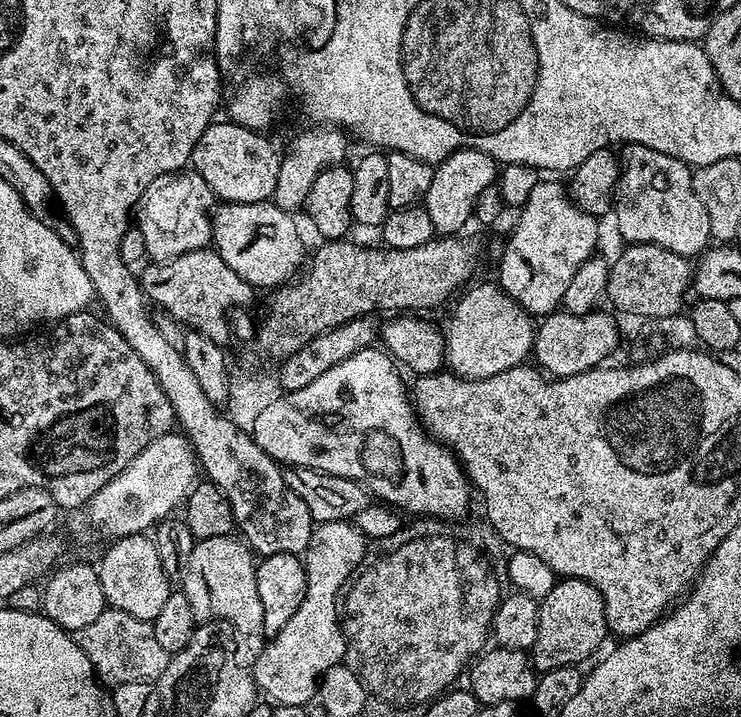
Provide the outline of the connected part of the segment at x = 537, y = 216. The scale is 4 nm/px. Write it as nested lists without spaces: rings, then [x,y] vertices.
[[[542,178],[538,186],[534,186],[530,199],[519,209],[517,216],[520,217],[516,220],[516,229],[513,230],[512,237],[509,238],[508,245],[500,256],[500,277],[498,277],[500,287],[506,295],[514,298],[514,302],[521,304],[536,318],[549,316],[563,305],[566,286],[574,282],[578,266],[582,266],[582,262],[589,260],[597,251],[596,243],[600,240],[601,221],[583,212],[572,200],[567,187],[556,180],[559,179]]]

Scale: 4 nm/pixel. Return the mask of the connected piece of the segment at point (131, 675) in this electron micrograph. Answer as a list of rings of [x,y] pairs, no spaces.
[[[105,607],[104,612],[98,614],[94,622],[90,622],[90,626],[82,626],[82,630],[74,634],[74,639],[76,645],[86,654],[86,658],[90,658],[90,666],[95,670],[97,680],[109,689],[122,686],[126,682],[159,681],[170,659],[170,653],[162,650],[158,638],[154,638],[154,630],[149,621],[134,618],[134,614],[126,614],[117,608]]]

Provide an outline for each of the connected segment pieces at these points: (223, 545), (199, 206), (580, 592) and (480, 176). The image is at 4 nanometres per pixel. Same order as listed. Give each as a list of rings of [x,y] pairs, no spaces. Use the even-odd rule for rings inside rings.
[[[231,534],[196,540],[182,573],[182,581],[184,580],[182,591],[186,594],[190,610],[194,610],[197,621],[223,622],[231,626],[235,635],[243,643],[245,640],[252,650],[259,649],[266,640],[262,598],[258,598],[256,566],[257,561],[254,559],[252,549],[243,539]]]
[[[181,170],[171,176],[154,178],[154,182],[150,182],[150,186],[142,194],[134,216],[138,221],[138,227],[142,230],[142,238],[146,238],[149,257],[156,262],[167,262],[176,256],[211,245],[213,212],[214,195],[207,182],[193,170]]]
[[[560,578],[556,585],[546,594],[546,598],[539,601],[540,613],[538,614],[538,638],[530,650],[532,664],[537,673],[543,674],[561,668],[567,664],[573,666],[583,665],[583,660],[588,660],[604,644],[604,639],[609,639],[608,623],[606,622],[606,606],[602,594],[590,582],[578,578]]]
[[[473,148],[451,152],[441,164],[435,165],[430,190],[426,190],[426,198],[422,207],[430,214],[430,222],[434,222],[437,233],[459,233],[461,231],[459,228],[467,220],[473,219],[472,211],[482,190],[493,187],[497,180],[498,162],[496,159]]]

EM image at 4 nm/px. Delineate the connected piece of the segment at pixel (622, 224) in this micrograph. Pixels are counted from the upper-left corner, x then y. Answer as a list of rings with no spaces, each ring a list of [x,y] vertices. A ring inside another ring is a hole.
[[[630,144],[623,152],[611,210],[621,238],[628,244],[653,244],[674,254],[699,257],[709,247],[712,235],[710,214],[706,214],[702,198],[694,194],[693,169],[670,154],[650,150],[650,146]]]

